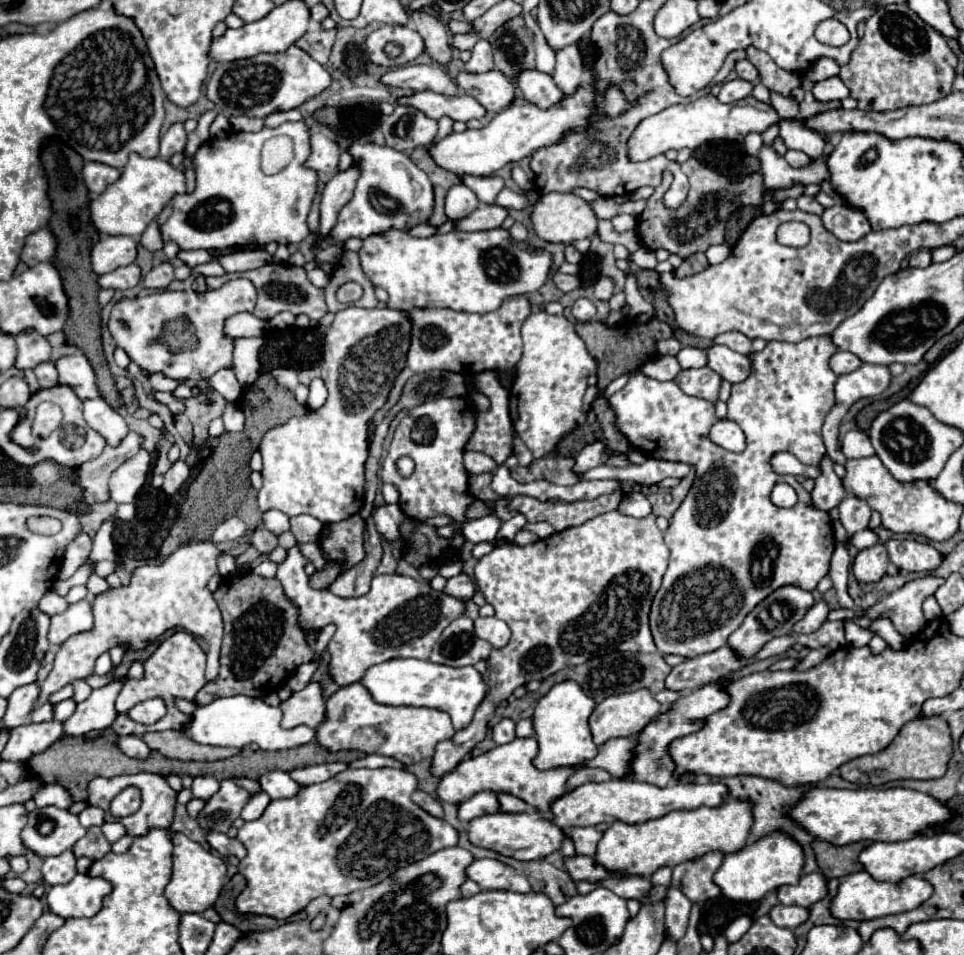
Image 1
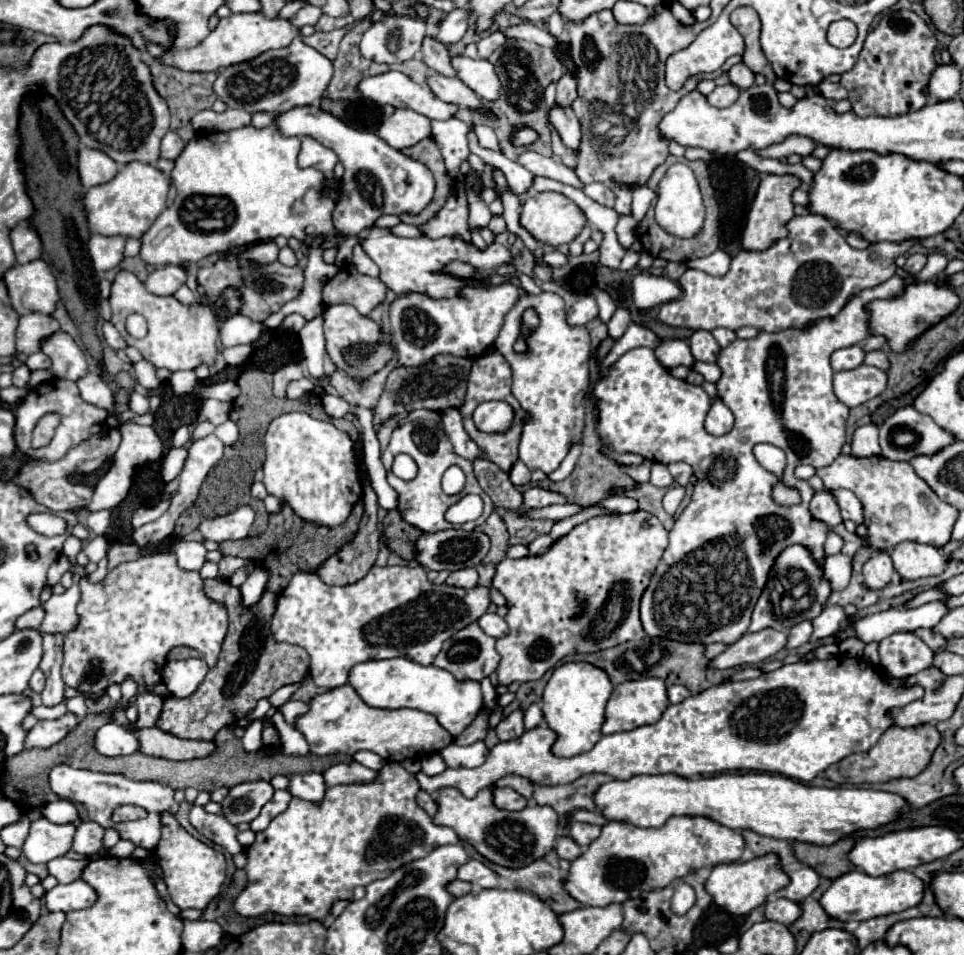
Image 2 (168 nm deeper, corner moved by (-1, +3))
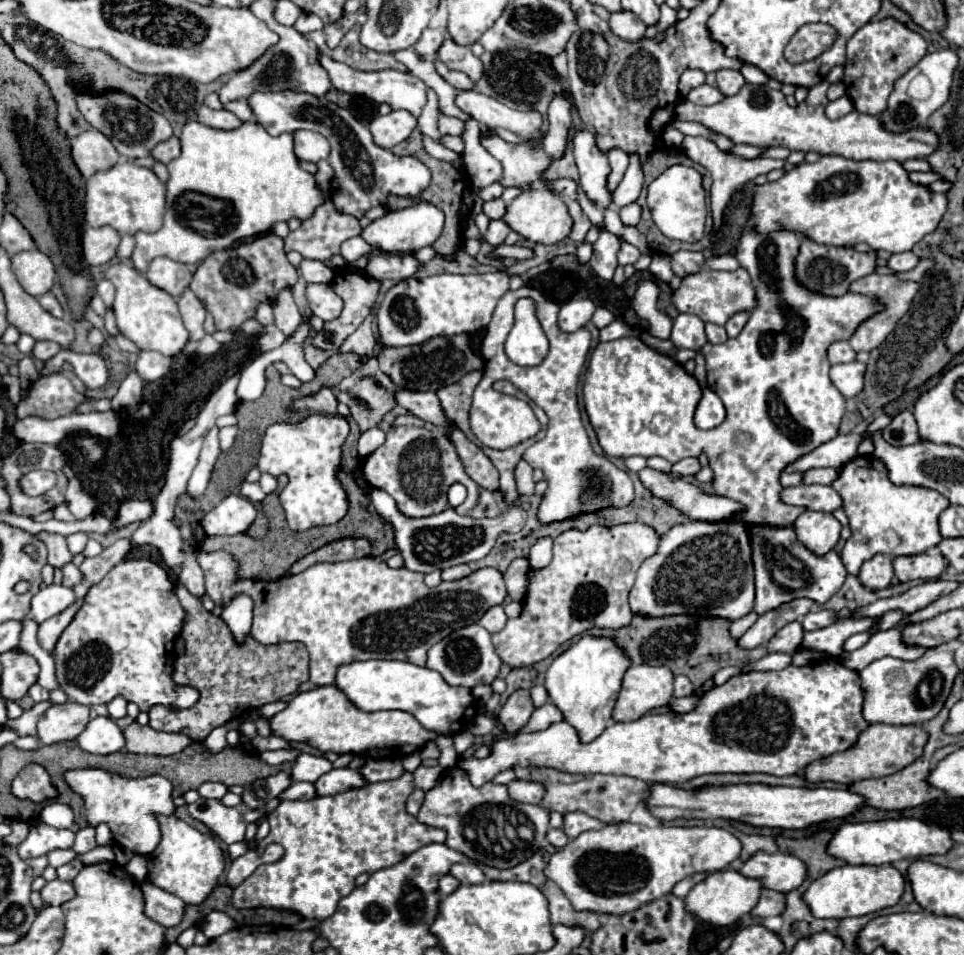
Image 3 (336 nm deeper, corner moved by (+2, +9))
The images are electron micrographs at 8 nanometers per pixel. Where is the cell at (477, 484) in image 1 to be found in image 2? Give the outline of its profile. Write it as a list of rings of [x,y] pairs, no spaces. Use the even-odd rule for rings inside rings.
[[[486,458],[474,460],[474,474],[482,490],[492,498],[492,502],[506,510],[518,510],[522,506],[522,494],[514,488],[508,474],[500,470],[494,462]]]

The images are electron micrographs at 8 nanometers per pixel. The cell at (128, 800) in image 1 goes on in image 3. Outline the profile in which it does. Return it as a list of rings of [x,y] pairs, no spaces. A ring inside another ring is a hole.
[[[157,814],[161,826],[161,842],[147,856],[149,860],[149,882],[179,896],[185,904],[201,904],[211,890],[217,886],[217,878],[225,868],[223,852],[211,834],[201,834],[177,816]]]

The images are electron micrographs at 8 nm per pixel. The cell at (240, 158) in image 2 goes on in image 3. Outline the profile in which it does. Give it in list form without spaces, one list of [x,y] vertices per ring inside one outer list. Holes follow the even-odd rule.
[[[187,122],[181,134],[181,156],[171,160],[167,168],[167,212],[163,226],[153,234],[135,234],[137,246],[131,260],[139,272],[145,272],[147,266],[159,256],[183,264],[197,264],[211,252],[229,248],[235,240],[269,232],[277,222],[287,222],[291,218],[307,220],[315,214],[315,208],[329,198],[329,192],[317,186],[313,174],[299,166],[299,160],[293,154],[293,136],[271,136],[259,122],[243,122],[239,128],[229,132],[209,128],[199,122]]]

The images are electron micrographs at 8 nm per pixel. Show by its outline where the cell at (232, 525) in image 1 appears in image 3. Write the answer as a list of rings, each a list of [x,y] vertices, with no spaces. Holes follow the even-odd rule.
[[[227,496],[205,514],[201,526],[207,536],[233,536],[247,532],[255,520],[255,506],[243,496]]]

